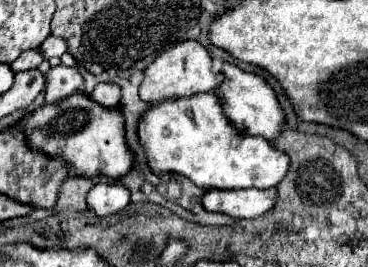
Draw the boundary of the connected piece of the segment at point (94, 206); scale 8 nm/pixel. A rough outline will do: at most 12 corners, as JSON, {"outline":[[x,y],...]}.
{"outline":[[96,184],[86,196],[96,216],[124,210],[130,190],[122,184]]}

